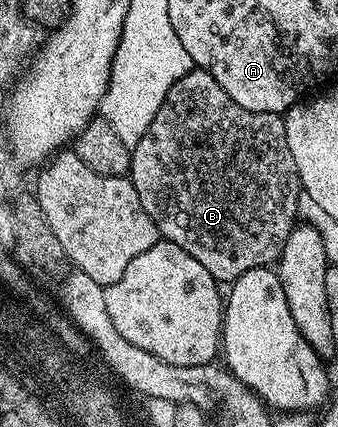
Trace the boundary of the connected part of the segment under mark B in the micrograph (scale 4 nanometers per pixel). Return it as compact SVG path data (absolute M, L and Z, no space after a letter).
M196 67L190 69L187 75L183 75L183 79L176 81L171 91L167 91L167 99L163 99L159 111L155 111L151 127L147 127L144 135L137 139L137 144L132 146L127 176L139 194L139 203L143 203L143 211L151 215L158 234L164 240L175 243L175 247L183 247L187 255L199 259L199 263L203 263L203 267L211 271L211 275L218 283L231 283L239 279L243 271L266 268L280 262L281 252L287 243L287 235L291 235L293 226L298 220L297 204L303 192L299 171L295 167L295 155L291 155L291 147L287 147L284 116L279 113L247 111L247 107L239 107L239 103L235 103L235 99L231 99L231 95L227 95L227 91L219 87L219 83L215 83L212 75Z

